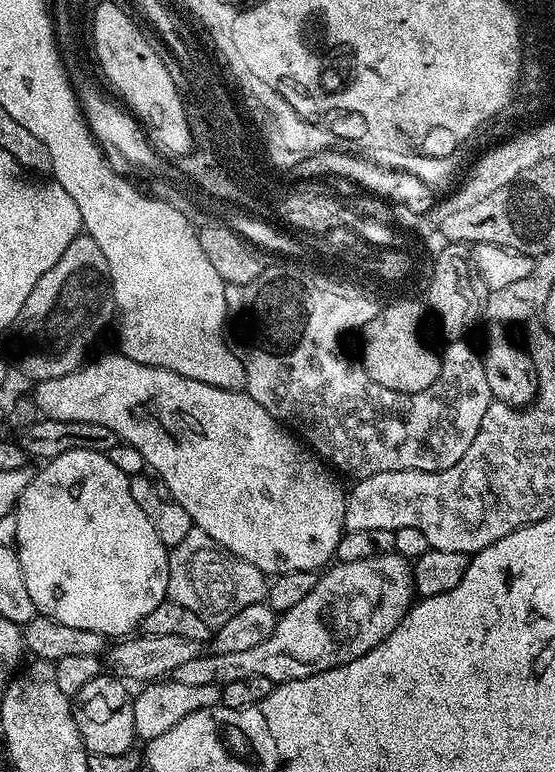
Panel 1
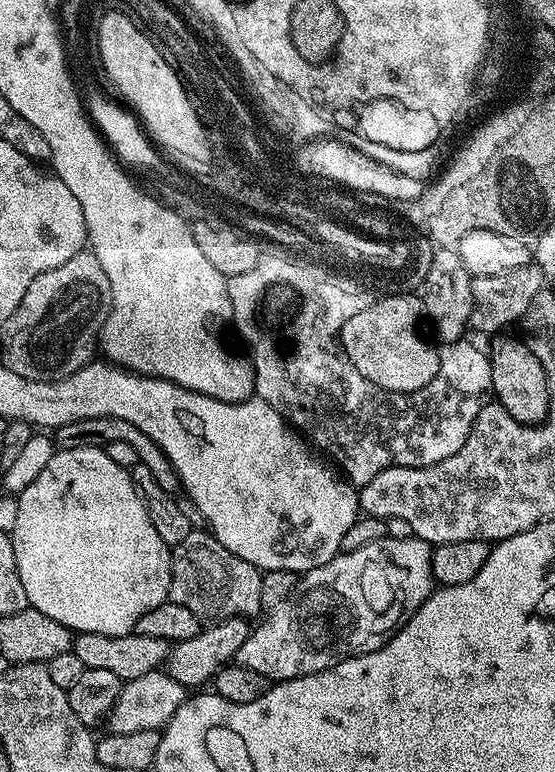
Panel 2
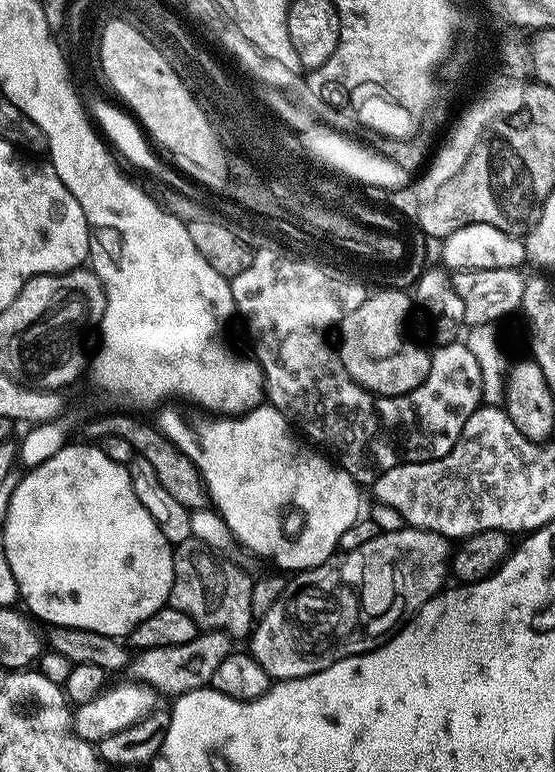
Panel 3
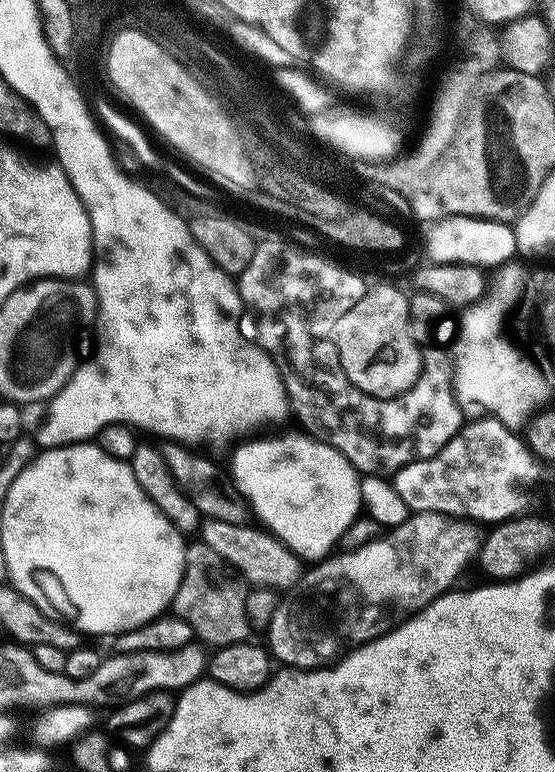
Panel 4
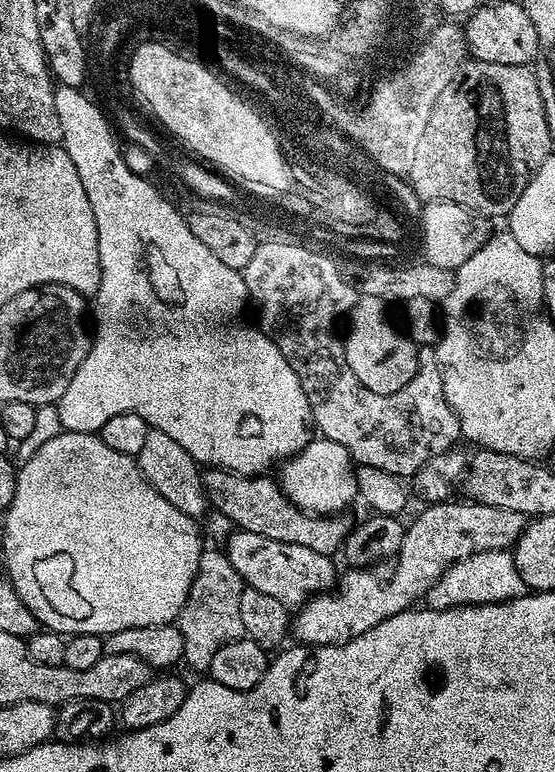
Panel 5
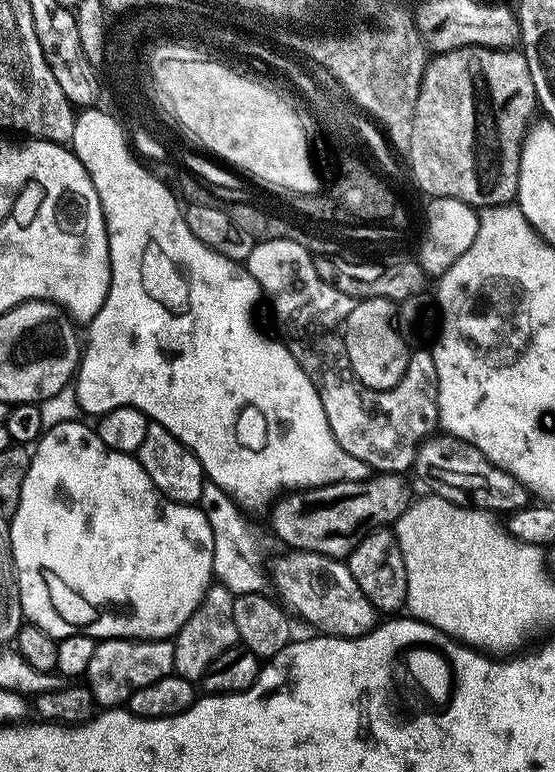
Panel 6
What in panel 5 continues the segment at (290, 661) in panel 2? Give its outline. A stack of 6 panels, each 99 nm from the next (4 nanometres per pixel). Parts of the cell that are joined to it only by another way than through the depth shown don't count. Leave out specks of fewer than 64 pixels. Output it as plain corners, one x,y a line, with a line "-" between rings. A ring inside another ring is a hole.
432,502
425,512
420,512
404,530
402,546
391,565
392,573
385,580
380,580
379,571
372,568
349,567
348,573
339,577
338,583
331,590
321,592
300,605
290,624
290,632
297,636
304,646
319,646
321,644
345,644
347,640
366,634
378,622
390,618
399,612
406,612
417,603
419,598
427,597
428,591
434,587
436,580
444,573
449,564
457,564
475,552
502,552
511,549
524,532
526,518
518,514
518,510
502,510
502,506
486,506
475,502
468,504
452,504
453,502

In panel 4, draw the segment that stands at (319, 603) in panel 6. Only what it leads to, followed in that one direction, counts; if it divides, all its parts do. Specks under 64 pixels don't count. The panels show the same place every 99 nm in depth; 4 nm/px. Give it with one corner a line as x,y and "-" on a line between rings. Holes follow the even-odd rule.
207,519
200,528
201,541
210,546
237,571
245,583
253,587
284,592
295,587
302,575
302,561
275,536
259,527
244,526
242,522
222,522

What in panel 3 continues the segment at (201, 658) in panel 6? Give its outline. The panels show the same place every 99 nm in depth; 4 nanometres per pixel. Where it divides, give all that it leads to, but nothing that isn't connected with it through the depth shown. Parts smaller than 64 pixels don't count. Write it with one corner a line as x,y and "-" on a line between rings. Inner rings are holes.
190,539
175,545
174,582
168,595
168,604
182,614
190,614
197,629
209,632
224,632
233,638
247,637
254,628
250,610
250,594
253,577
247,576
236,564
231,564
227,555
213,551
202,541

